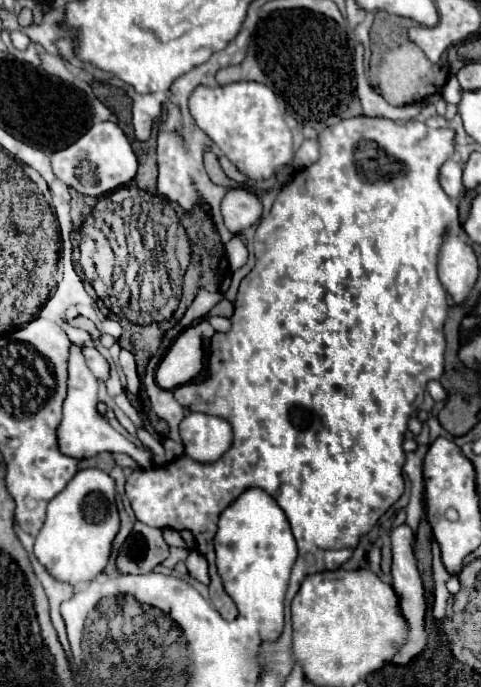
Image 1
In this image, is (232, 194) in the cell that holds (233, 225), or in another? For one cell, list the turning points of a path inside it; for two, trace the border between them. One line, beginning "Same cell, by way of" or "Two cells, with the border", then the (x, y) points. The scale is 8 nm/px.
Same cell, by way of (232, 210)

